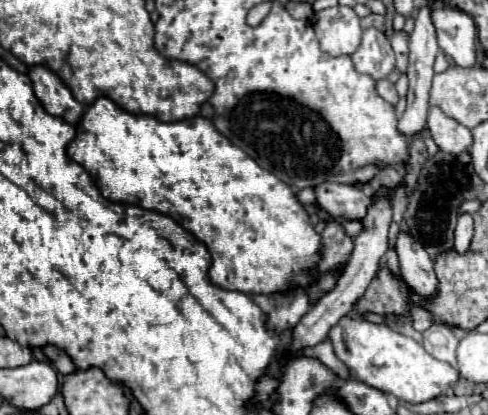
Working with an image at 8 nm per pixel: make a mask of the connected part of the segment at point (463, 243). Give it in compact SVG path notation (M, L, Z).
M464 212L458 218L458 226L456 226L456 238L454 238L454 248L456 252L466 252L472 240L472 214Z

